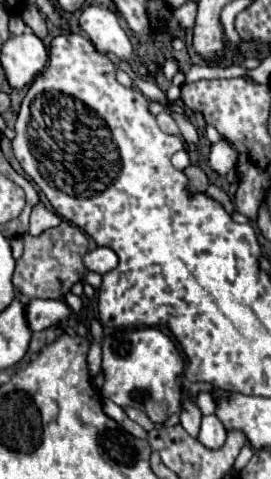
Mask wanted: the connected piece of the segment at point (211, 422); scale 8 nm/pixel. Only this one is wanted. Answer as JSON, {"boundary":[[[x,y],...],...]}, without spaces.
{"boundary":[[[204,415],[202,417],[198,441],[202,441],[202,445],[208,449],[220,449],[224,445],[226,429],[216,415]]]}

